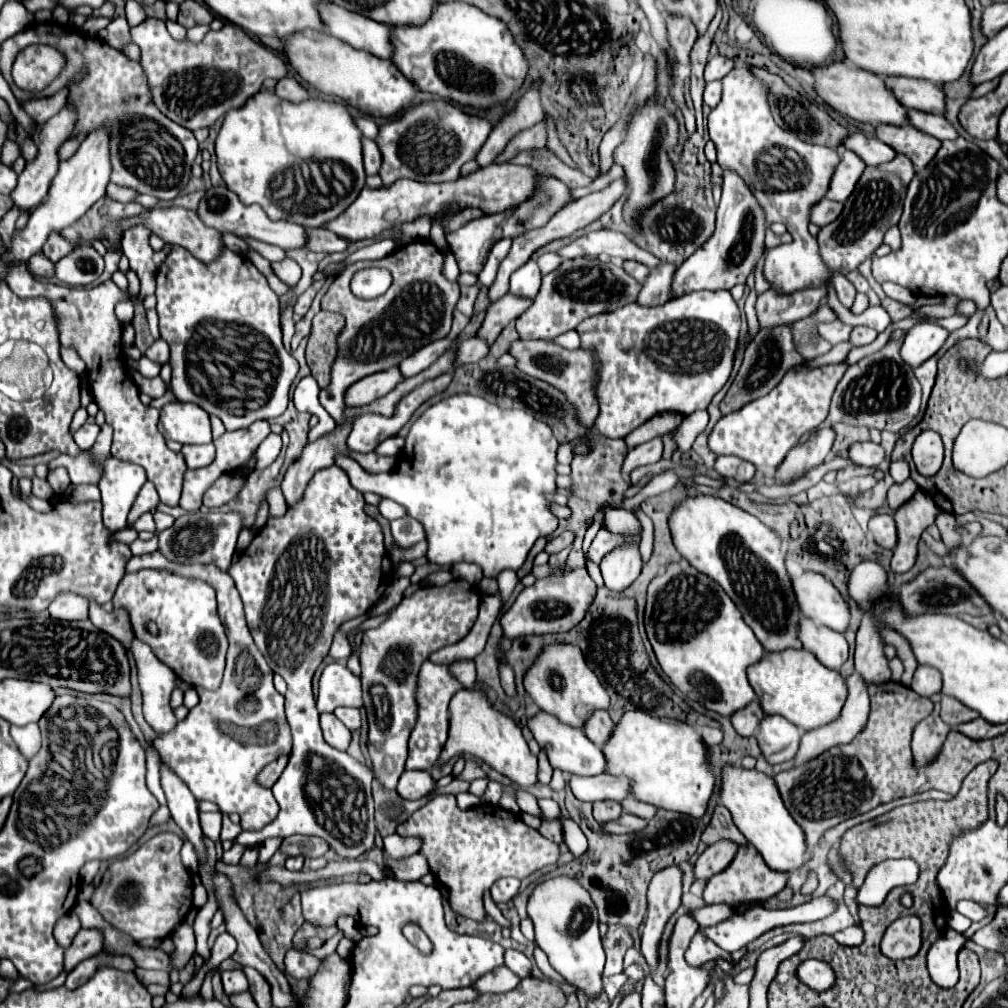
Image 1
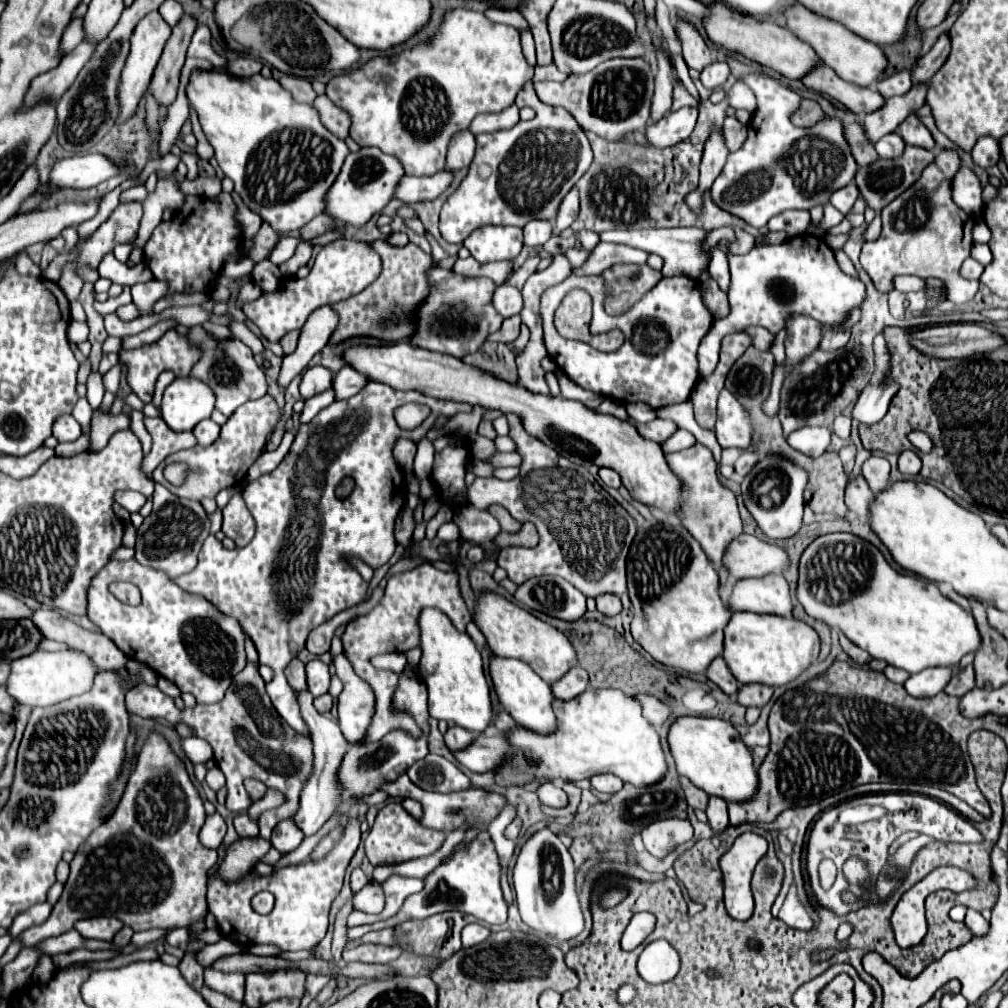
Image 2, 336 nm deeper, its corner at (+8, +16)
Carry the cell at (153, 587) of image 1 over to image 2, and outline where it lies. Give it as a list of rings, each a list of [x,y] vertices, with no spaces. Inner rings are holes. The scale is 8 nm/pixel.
[[[135,560],[127,562],[109,562],[95,578],[89,588],[89,606],[87,606],[87,616],[91,622],[95,622],[105,636],[109,636],[119,650],[127,654],[127,658],[137,660],[163,678],[171,680],[173,684],[179,686],[181,692],[189,692],[195,696],[197,704],[213,704],[221,702],[229,684],[233,682],[233,676],[241,672],[247,664],[245,656],[245,634],[235,618],[225,616],[219,612],[213,604],[203,600],[197,594],[187,594],[183,592],[177,584],[171,582],[171,578],[165,572],[157,572],[153,568],[145,568]],[[111,582],[133,582],[141,590],[141,604],[139,606],[129,606],[119,602],[111,592],[109,584]]]

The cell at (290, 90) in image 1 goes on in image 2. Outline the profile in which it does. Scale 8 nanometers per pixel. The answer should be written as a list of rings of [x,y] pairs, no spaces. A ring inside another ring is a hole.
[[[283,76],[281,80],[281,86],[285,90],[291,92],[291,96],[297,100],[297,102],[305,102],[305,104],[313,104],[313,100],[317,98],[315,90],[311,88],[311,82],[305,80],[305,78],[295,78],[295,76]]]

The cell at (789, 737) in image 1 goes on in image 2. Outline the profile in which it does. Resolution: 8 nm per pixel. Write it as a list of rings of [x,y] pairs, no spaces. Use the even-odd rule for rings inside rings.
[[[743,684],[737,692],[737,702],[743,706],[765,706],[773,696],[773,688],[765,684]]]

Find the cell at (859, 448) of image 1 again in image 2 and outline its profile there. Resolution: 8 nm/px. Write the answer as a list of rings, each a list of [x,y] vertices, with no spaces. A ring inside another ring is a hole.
[[[805,426],[805,428],[791,432],[787,442],[791,448],[795,448],[811,458],[817,458],[827,450],[827,446],[831,442],[831,430],[823,428],[823,426]]]

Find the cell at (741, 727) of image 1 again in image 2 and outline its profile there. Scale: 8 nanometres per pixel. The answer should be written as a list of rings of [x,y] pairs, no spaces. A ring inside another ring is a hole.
[[[717,656],[711,664],[709,664],[709,668],[707,668],[707,678],[711,680],[711,682],[715,682],[725,694],[729,694],[729,696],[733,696],[733,694],[737,694],[737,690],[739,690],[739,682],[735,680],[735,676],[729,672],[729,668],[727,668],[727,664],[725,664],[725,660],[721,658],[721,656]]]

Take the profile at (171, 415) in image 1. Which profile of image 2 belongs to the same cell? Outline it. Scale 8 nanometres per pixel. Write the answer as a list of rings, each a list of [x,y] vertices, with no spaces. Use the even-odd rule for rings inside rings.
[[[191,376],[175,378],[163,392],[161,418],[171,430],[193,430],[215,408],[213,390]]]

